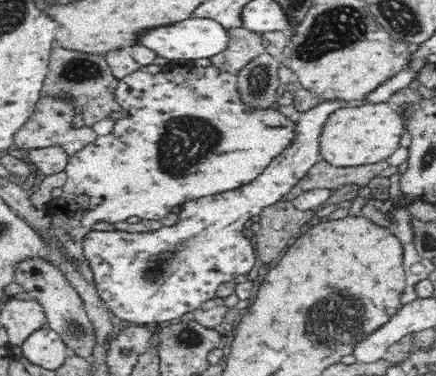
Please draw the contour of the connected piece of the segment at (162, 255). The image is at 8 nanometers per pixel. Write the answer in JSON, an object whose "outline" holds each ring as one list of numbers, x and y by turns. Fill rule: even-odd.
{"outline":[[320,102,312,111,297,114,298,141,270,163,268,170,254,179,250,187,238,187,184,203,178,210,179,220,175,224,152,231,108,229,86,232,83,258,92,269,92,281,98,295,116,319,136,327,179,320,184,313,215,299,220,285,250,272,255,265,256,253,252,240,244,237,246,221,280,202,308,169,322,159,318,137,323,125,334,111,346,105,359,103]]}

